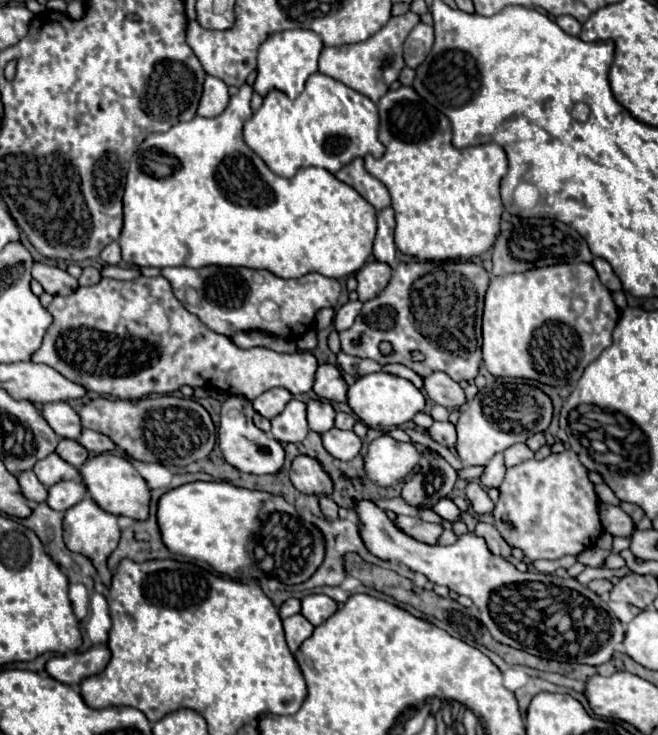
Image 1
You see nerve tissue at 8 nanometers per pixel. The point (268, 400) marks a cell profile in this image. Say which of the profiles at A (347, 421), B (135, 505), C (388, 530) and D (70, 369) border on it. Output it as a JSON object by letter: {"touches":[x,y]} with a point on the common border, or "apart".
{"A":"apart","B":"apart","C":"apart","D":{"touches":[273,387]}}

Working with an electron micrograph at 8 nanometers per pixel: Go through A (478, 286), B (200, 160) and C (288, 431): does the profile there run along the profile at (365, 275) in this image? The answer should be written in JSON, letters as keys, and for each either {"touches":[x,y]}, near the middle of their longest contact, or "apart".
{"A":{"touches":[383,289]},"B":{"touches":[363,265]},"C":"apart"}

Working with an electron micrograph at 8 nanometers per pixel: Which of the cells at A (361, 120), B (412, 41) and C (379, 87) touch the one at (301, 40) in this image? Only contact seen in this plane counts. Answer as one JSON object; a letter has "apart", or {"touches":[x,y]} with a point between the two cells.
{"A":{"touches":[286,94]},"B":"apart","C":{"touches":[318,58]}}

